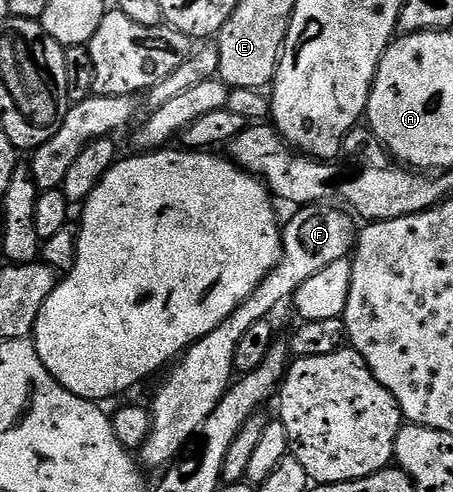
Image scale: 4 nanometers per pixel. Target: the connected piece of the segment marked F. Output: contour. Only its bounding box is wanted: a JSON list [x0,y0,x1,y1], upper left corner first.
[141,205,357,468]

